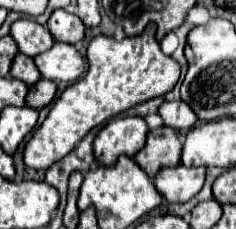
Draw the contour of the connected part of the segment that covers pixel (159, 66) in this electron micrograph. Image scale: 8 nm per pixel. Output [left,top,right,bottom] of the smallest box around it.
[25,25,179,169]

